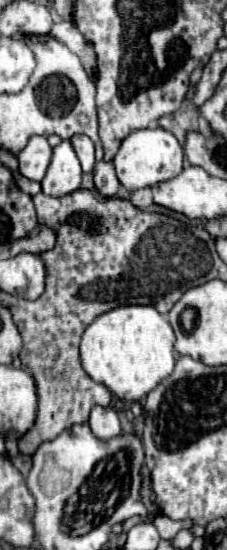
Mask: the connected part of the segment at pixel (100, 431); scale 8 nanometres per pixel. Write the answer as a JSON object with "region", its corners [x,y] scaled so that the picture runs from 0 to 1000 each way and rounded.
{"region":[[[449,738],[405,742],[388,771],[396,771],[405,789],[432,800],[485,800],[529,789],[529,764],[493,742],[449,742]]]}

